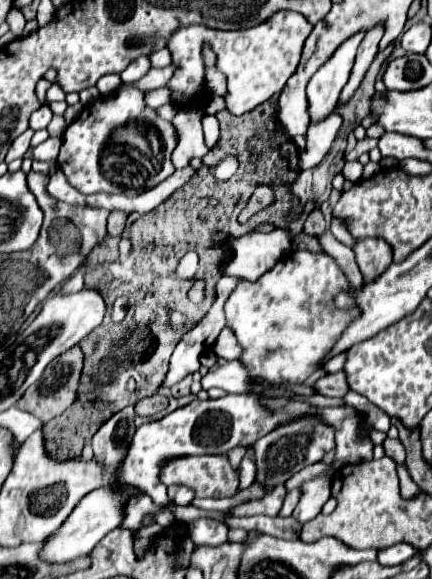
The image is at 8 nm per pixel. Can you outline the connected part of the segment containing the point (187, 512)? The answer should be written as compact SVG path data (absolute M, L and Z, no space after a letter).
M189 505L189 507L175 507L175 517L183 519L183 521L193 521L197 517L203 517L203 511L195 509L193 505Z

